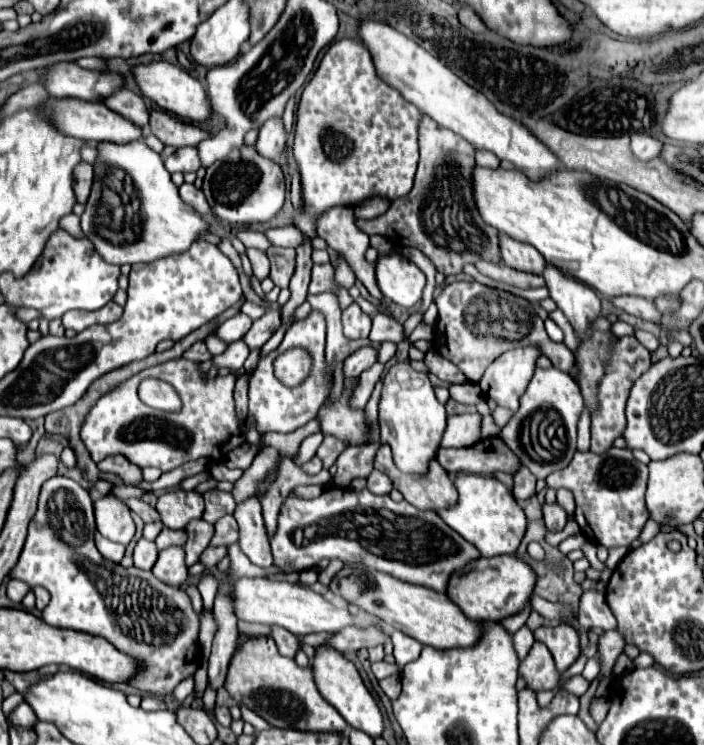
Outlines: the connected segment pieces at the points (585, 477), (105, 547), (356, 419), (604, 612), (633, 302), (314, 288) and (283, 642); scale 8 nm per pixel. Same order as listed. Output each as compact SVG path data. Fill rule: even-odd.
M609 448L603 454L577 450L569 466L553 472L545 482L547 488L567 488L573 492L577 502L577 524L591 540L607 548L631 546L631 542L639 538L641 528L649 518L645 514L647 466L637 462L627 448Z
M95 532L95 546L97 546L97 550L99 550L105 558L109 558L109 560L113 560L113 562L121 562L121 558L123 558L123 554L125 554L125 548L123 548L121 544L105 542L105 538L103 538L99 532Z
M357 378L345 380L343 396L339 398L339 402L333 404L333 406L323 406L319 410L321 432L323 434L333 434L341 440L349 440L351 446L363 444L365 434L367 434L367 424L365 424L363 410L351 410L349 408L351 388L355 384L357 384Z
M585 590L579 600L579 614L577 614L579 626L581 626L581 646L587 648L587 634L591 628L599 626L603 630L611 630L617 626L617 620L613 612L607 608L605 594L597 590Z
M619 296L619 298L613 298L613 304L631 314L631 316L637 316L641 320L647 320L651 324L659 324L661 322L661 312L655 308L653 302L645 300L645 298L631 298L631 296Z
M321 264L313 268L311 284L309 284L309 294L321 294L321 292L333 292L335 290L335 280L333 280L333 266L331 264Z
M271 626L271 634L269 636L275 640L275 644L277 644L277 648L279 648L279 652L283 656L289 656L289 658L295 656L295 652L299 648L297 636L293 636L289 630L285 630L281 626Z

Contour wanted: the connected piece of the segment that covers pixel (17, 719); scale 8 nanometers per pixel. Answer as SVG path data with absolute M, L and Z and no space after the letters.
M23 700L17 708L13 708L13 712L9 714L9 722L23 726L23 728L33 728L37 724L37 716L33 712L33 708L29 708L29 704Z

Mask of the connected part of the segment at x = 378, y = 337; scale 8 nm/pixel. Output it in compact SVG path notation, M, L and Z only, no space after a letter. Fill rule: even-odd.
M381 312L377 316L373 316L373 326L371 326L371 334L369 334L369 340L373 342L373 346L379 346L385 340L401 342L407 338L409 336L405 334L403 326L397 320L393 320L391 316L381 314Z

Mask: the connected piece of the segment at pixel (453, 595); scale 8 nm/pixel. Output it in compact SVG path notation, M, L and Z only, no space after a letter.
M503 554L473 560L473 564L469 564L469 568L465 568L457 576L457 580L453 576L453 580L449 582L449 598L459 608L463 608L465 616L469 616L471 620L499 622L531 606L535 586L537 586L535 570L527 562L523 562L517 554Z

